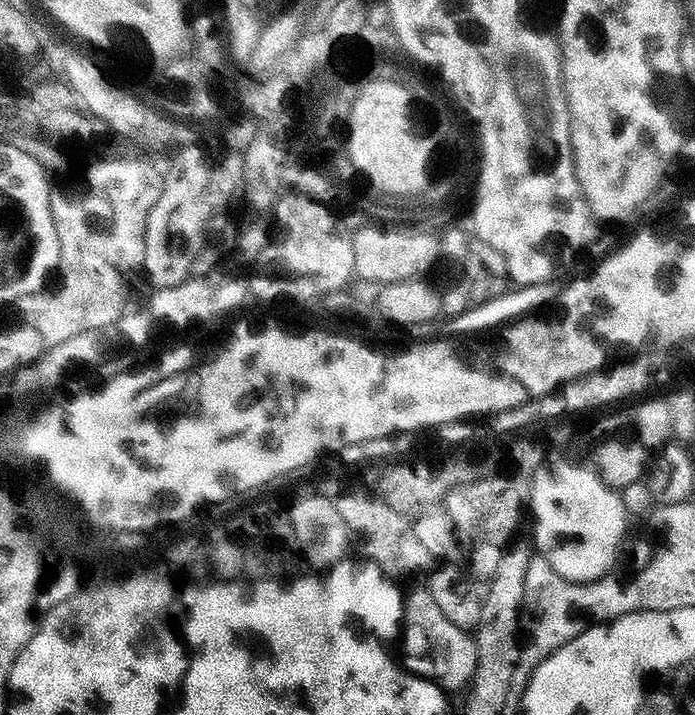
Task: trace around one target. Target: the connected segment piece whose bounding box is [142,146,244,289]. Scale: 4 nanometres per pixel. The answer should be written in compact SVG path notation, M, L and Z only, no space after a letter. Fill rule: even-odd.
M201 146L181 147L175 153L168 172L163 173L164 185L158 202L154 202L154 210L148 212L146 218L146 250L142 272L148 275L153 289L173 288L190 276L190 262L200 248L205 247L208 220L214 218L217 212L225 211L235 196L241 191L244 183L244 162L239 155L211 156Z

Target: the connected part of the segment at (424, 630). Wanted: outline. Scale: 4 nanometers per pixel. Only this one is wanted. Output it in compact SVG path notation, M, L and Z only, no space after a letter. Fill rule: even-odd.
M416 586L412 593L404 596L402 624L408 627L404 632L404 652L408 657L402 660L407 671L431 680L448 694L471 685L476 669L476 641L465 629L454 626L442 610L438 610L434 598L426 594L426 586Z

